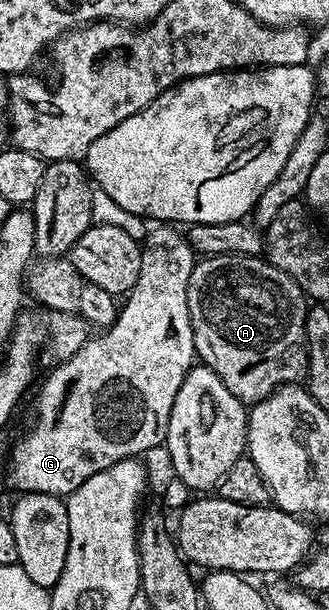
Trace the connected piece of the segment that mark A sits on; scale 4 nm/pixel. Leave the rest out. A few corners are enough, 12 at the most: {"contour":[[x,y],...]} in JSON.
{"contour":[[262,257],[195,260],[197,360],[247,407],[305,378],[308,298]]}

